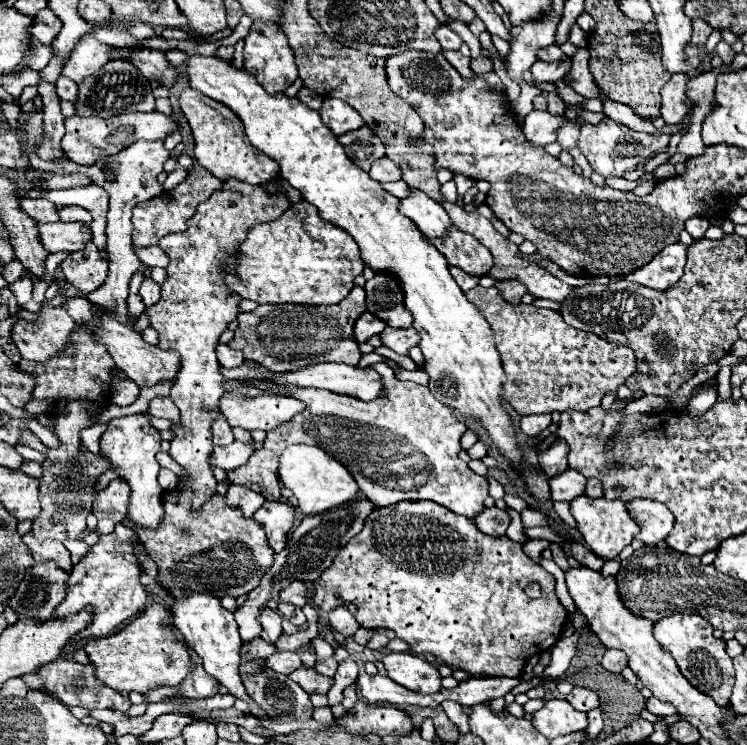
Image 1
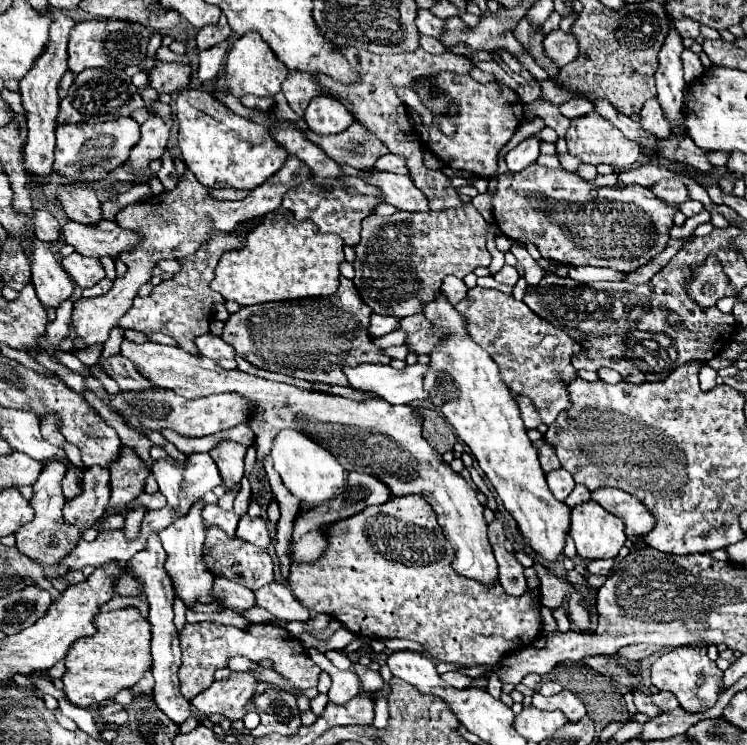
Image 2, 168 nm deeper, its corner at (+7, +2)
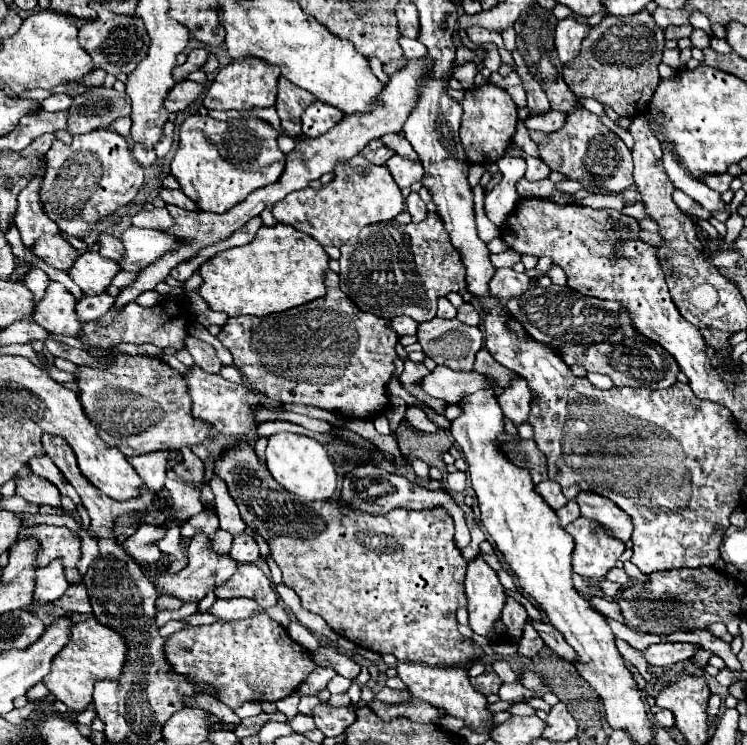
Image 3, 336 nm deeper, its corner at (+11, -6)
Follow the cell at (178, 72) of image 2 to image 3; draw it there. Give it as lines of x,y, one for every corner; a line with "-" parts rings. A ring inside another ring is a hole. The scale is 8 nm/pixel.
181,80
177,82
165,96
165,110
169,112
179,112
179,110
185,110
193,100
199,98
203,86
197,84
197,82
191,82
191,80

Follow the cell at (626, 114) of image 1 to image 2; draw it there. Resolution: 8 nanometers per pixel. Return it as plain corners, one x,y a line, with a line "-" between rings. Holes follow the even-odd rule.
571,98
571,100
567,100
565,104
561,104
559,106
559,110
561,110
561,114
565,116
565,118
579,118
579,116
585,116
585,114
589,114
589,112
593,112
593,104
587,100
585,102
585,98

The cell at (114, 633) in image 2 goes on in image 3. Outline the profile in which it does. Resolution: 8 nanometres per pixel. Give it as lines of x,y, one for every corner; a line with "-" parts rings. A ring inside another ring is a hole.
89,618
85,622
77,622
71,628
71,640
69,644
63,648
63,652
59,652
53,660
53,670
49,672
49,676
45,676
45,684
49,688
49,692
61,700
71,712
79,714
85,708
89,708
89,704
93,702
93,686
99,680
119,680
121,676
121,668
127,662
127,642
123,636
119,636
119,632
115,632
113,628
107,628
103,624
99,624
95,618

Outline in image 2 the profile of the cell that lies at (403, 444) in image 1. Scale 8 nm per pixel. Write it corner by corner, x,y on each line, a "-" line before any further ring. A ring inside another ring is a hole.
123,340
121,356
129,358
147,380
173,390
187,400
219,392
237,392
249,400
253,408
257,408
257,412
253,412
253,420
249,420
249,426
257,436
259,464
263,464
263,458
271,452
271,442
279,430
297,428
305,432
307,428
307,434
325,450
329,450
347,472
357,470
377,476
389,486
393,496
423,496
433,506
445,538
455,550
455,558
451,562
453,570
489,588
497,582
497,560
487,540
487,524
483,520
485,508
477,500
477,492
471,488
471,484
461,474
453,472
449,464
441,462
441,456
425,442
421,436
419,414
415,414
409,406
391,406
381,398
353,402
341,396
297,390
287,384
245,374
241,370
225,370
205,356
193,356
183,348
155,342
133,344

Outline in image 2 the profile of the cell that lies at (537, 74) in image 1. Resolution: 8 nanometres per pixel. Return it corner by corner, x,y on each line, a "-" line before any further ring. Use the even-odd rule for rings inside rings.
559,28
559,30
553,30
551,34
547,34
543,46
545,46
547,56
549,56
557,66
569,64
571,60
577,58
577,52
579,52
577,38
575,38
571,32
563,32
561,28

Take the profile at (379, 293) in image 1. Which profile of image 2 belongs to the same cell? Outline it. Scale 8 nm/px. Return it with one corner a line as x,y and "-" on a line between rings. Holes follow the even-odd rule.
469,202
459,208
449,208
445,212
425,212
425,214
411,214
397,210
391,216
377,216
371,214
363,220
361,240
355,246
355,286
363,298
363,302
381,316
411,316
421,312
425,300
433,300
437,296
437,290
441,288
441,282
445,276
453,274
457,278
465,278
471,274
477,266
489,266
491,254
485,246
487,240
487,228
489,222
477,212
477,208

